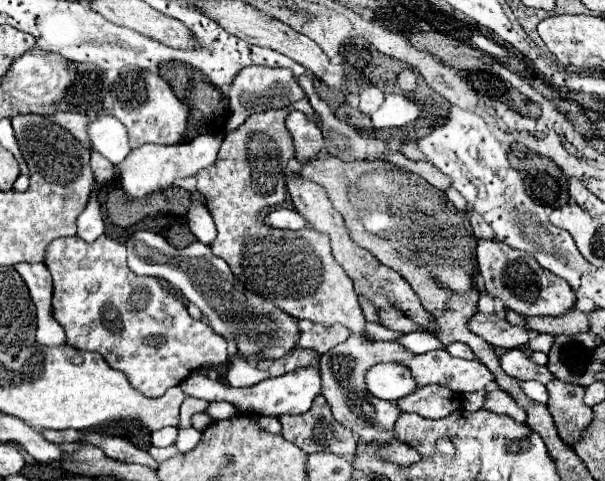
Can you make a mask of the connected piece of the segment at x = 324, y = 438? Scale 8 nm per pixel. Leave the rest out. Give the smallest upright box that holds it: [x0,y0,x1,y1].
[282,396,356,456]

